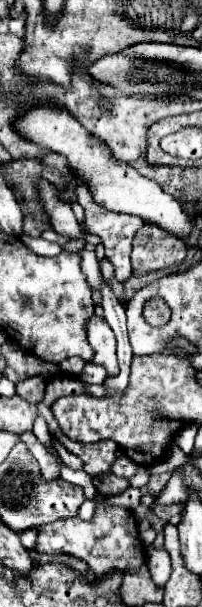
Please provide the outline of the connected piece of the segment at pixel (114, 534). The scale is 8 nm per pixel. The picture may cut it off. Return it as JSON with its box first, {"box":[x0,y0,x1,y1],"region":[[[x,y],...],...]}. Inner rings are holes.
{"box":[34,494,146,580],"region":[[[97,494],[98,505],[92,520],[88,520],[88,522],[74,516],[74,518],[42,524],[38,528],[38,538],[36,538],[34,550],[40,554],[76,556],[78,560],[88,564],[88,568],[94,572],[96,580],[110,574],[112,570],[130,570],[130,568],[142,566],[146,562],[146,558],[144,558],[144,548],[140,544],[140,532],[134,514],[124,507],[104,504],[103,497],[102,494]]]}

